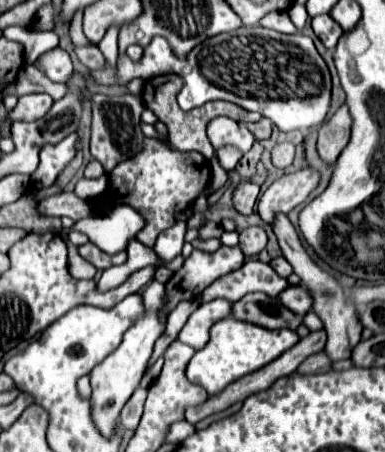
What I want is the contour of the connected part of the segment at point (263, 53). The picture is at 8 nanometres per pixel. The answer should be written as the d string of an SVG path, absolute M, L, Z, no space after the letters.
M241 26L235 32L225 32L219 36L213 36L199 46L195 46L185 58L179 58L169 42L163 36L155 36L149 46L145 46L143 58L139 62L133 62L129 56L119 56L117 68L113 68L109 62L101 70L91 72L91 80L101 84L101 86L127 86L131 80L141 78L149 80L155 76L167 76L167 74L177 74L185 80L177 100L183 110L193 110L197 106L203 106L205 102L213 100L227 100L233 102L245 110L261 112L265 118L269 118L279 130L283 132L293 132L293 130L309 130L313 126L321 126L327 116L329 116L329 106L331 106L331 74L325 64L325 60L319 56L315 50L315 44L311 38L303 34L279 34L275 30L267 30L261 26L247 28Z

